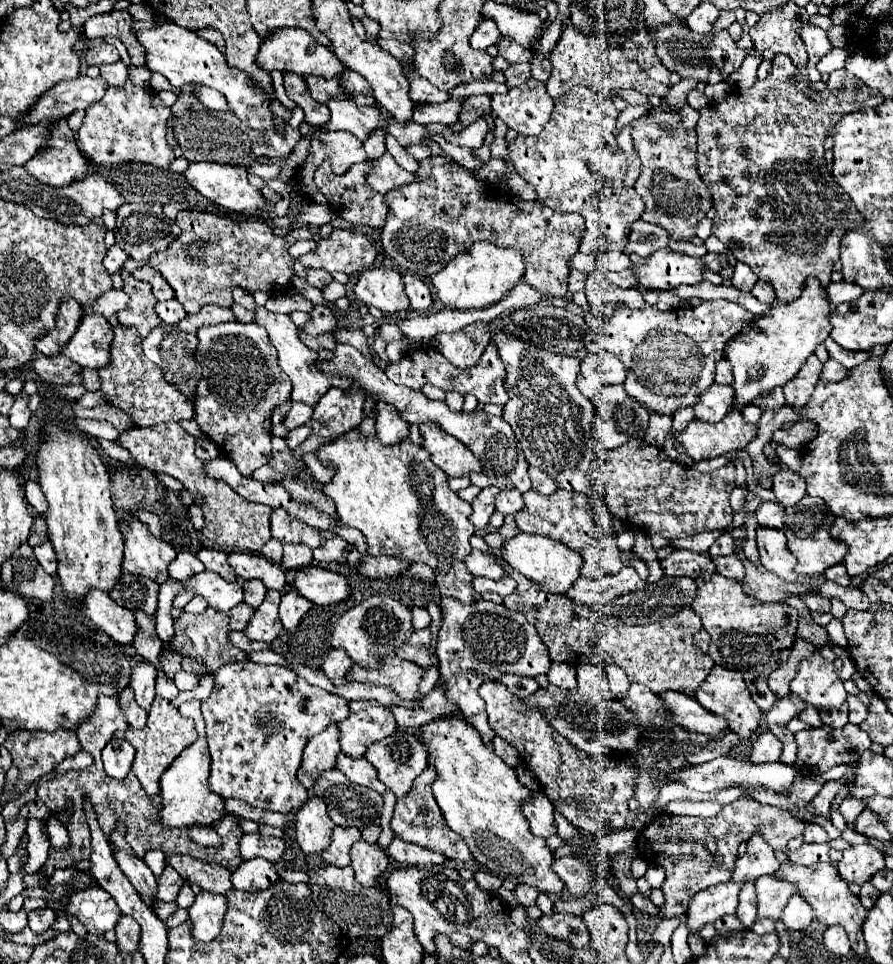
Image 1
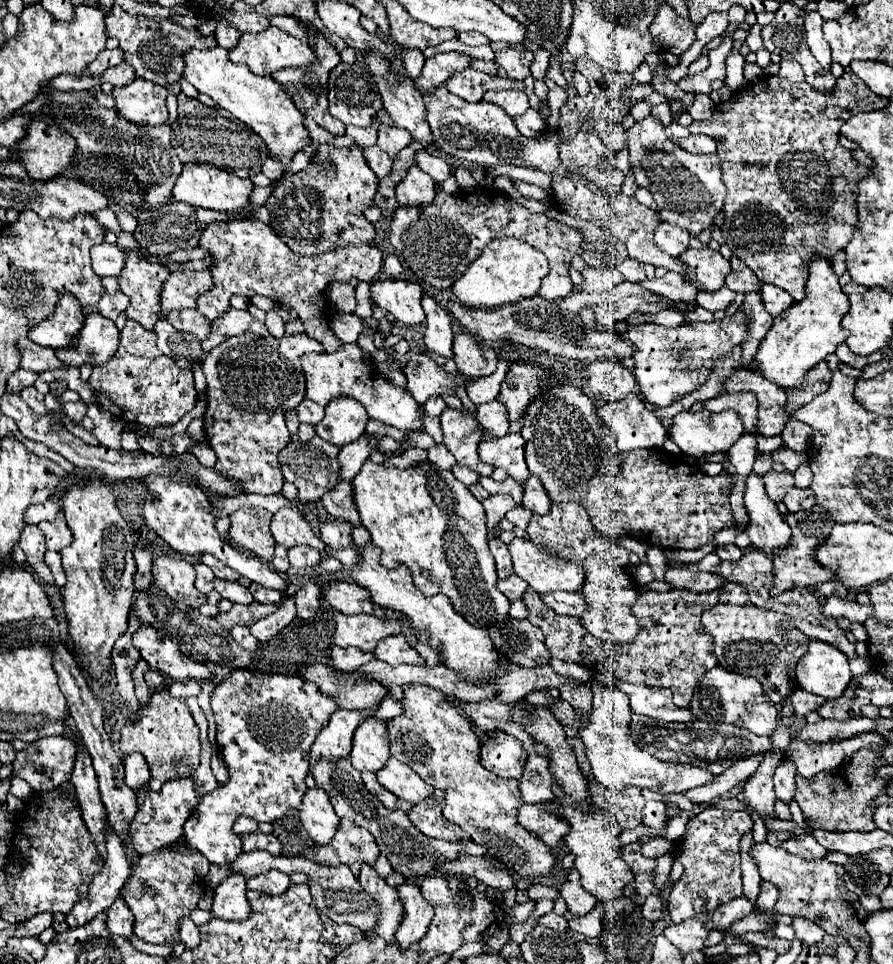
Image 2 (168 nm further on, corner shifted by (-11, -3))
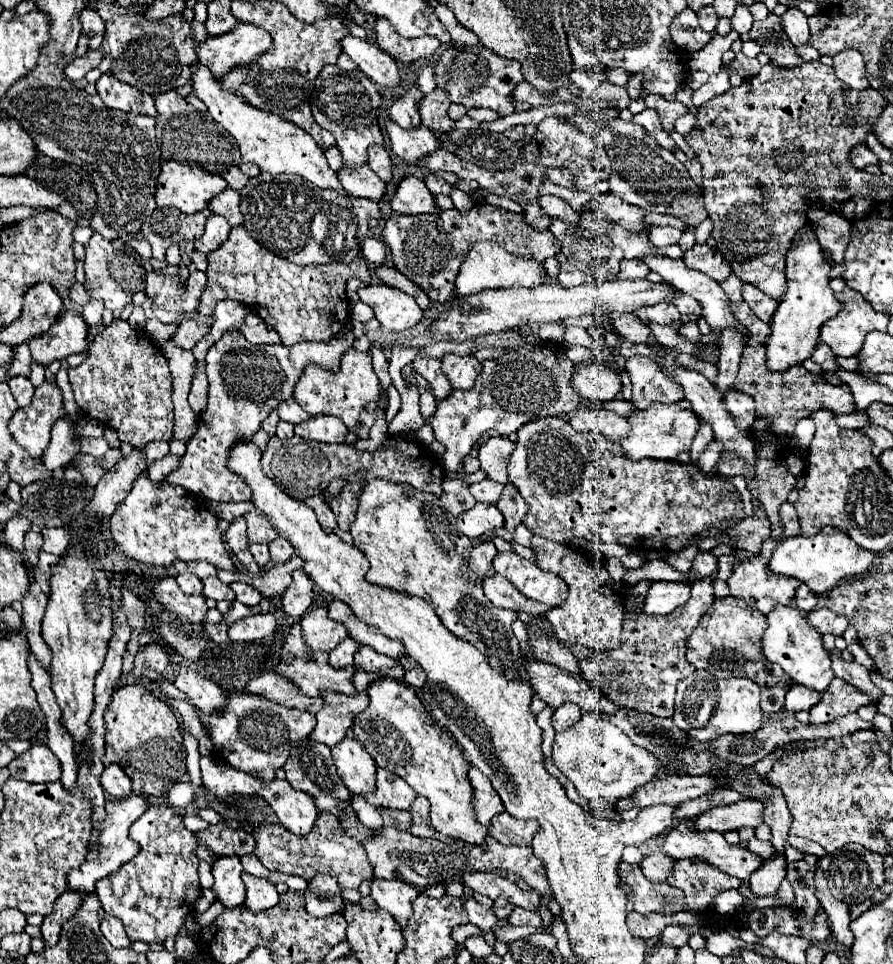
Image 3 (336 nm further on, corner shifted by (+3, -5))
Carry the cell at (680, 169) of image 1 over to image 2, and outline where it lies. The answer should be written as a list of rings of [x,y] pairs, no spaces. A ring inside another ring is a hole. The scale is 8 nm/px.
[[[655,116],[635,122],[625,132],[629,148],[629,166],[637,186],[647,188],[659,206],[661,220],[685,228],[691,236],[713,224],[713,218],[721,212],[725,200],[725,184],[721,180],[721,168],[715,154],[697,156],[679,148],[667,138],[665,126]]]

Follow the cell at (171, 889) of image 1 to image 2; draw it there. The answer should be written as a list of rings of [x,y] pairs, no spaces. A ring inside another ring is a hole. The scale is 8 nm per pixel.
[[[169,846],[147,856],[139,856],[137,864],[131,868],[131,880],[127,880],[119,892],[135,916],[135,934],[151,944],[179,942],[181,938],[177,934],[181,920],[197,908],[197,902],[205,892],[205,876],[209,866],[211,862],[207,862],[199,852],[185,856],[181,852],[173,852]],[[145,886],[149,890],[145,890]]]

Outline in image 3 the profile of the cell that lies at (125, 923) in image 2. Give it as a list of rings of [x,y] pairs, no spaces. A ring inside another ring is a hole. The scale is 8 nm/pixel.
[[[105,914],[103,922],[101,922],[101,932],[103,936],[115,946],[115,948],[127,948],[131,946],[131,940],[125,934],[125,928],[121,926],[121,920],[117,920],[115,916]]]

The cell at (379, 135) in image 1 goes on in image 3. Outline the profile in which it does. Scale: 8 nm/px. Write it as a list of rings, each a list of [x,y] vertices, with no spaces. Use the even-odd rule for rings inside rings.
[[[343,164],[341,170],[337,172],[337,178],[343,184],[343,188],[353,196],[381,200],[385,192],[385,182],[381,182],[381,178],[377,178],[377,174],[367,164],[359,168]]]

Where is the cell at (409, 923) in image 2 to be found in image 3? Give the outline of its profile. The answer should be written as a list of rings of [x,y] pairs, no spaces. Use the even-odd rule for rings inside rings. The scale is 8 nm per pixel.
[[[375,880],[371,886],[371,898],[375,900],[375,904],[379,908],[391,912],[393,918],[397,918],[401,928],[407,926],[407,922],[413,914],[411,900],[417,894],[419,894],[417,888],[413,888],[401,880]]]

